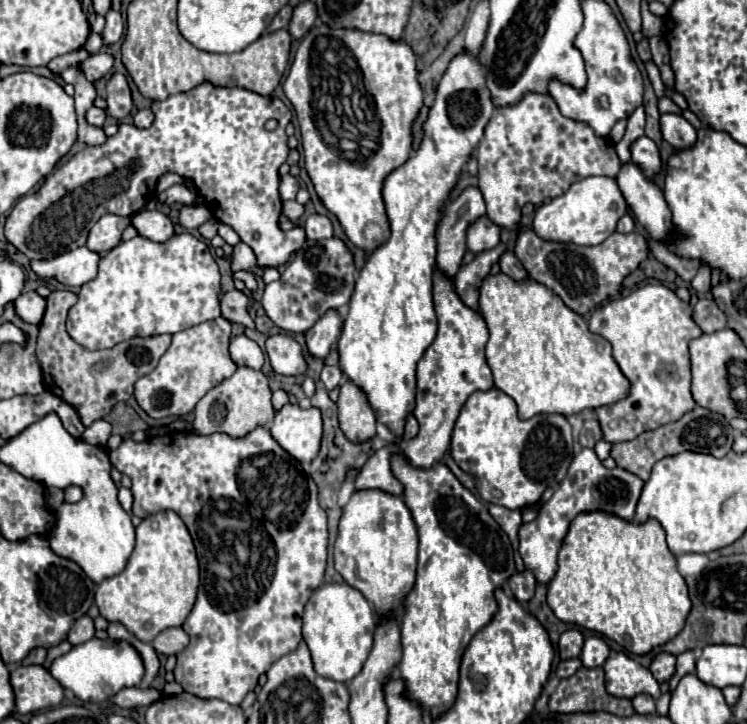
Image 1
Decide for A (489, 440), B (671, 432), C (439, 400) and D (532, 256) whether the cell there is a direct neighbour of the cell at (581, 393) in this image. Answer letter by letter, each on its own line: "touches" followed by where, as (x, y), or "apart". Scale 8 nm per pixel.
A: touches (516, 407)
B: apart
C: touches (485, 346)
D: touches (557, 296)

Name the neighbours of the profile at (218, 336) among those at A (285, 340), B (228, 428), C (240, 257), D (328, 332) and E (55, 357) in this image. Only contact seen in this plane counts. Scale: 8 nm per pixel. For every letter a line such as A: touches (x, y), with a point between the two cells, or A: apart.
A: apart
B: touches (214, 387)
C: apart
D: apart
E: touches (154, 367)

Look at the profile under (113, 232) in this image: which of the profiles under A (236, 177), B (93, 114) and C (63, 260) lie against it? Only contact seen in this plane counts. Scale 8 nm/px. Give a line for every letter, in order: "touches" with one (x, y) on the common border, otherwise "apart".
A: touches (99, 219)
B: apart
C: touches (92, 250)

